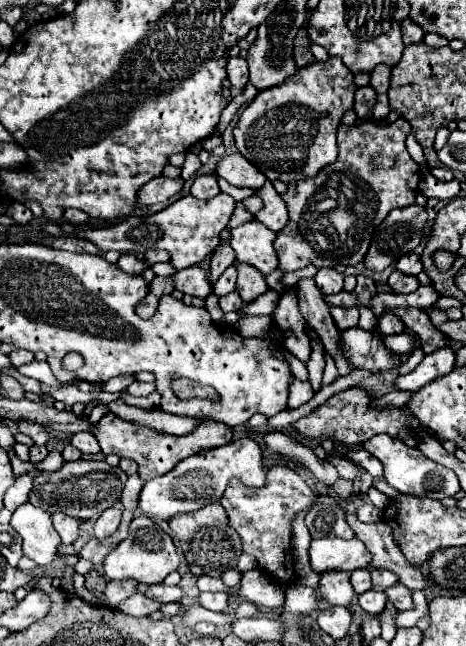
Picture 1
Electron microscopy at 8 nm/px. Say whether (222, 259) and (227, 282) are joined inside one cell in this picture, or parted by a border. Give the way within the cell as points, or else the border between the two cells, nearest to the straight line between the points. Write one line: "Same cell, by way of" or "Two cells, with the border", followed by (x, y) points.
Two cells, with the border (212, 284), (220, 278), (220, 275), (228, 267), (235, 264)

